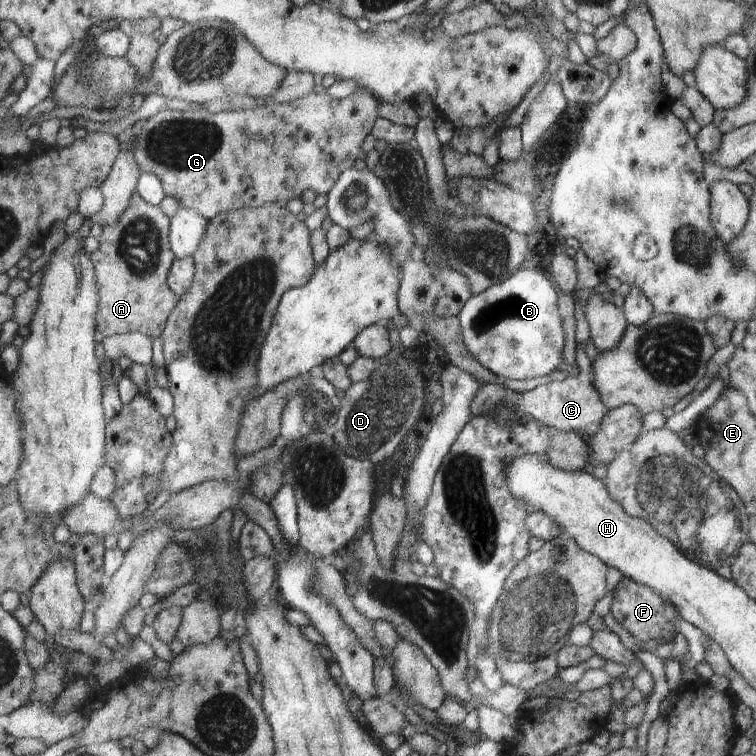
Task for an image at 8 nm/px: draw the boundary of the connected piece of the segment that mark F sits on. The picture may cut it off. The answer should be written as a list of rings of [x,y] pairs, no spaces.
[[[623,577],[617,584],[610,610],[612,616],[640,643],[656,638],[665,638],[664,642],[672,642],[676,635],[673,628],[679,619],[678,609],[673,604],[664,602],[662,596],[651,588],[638,584],[631,578]]]

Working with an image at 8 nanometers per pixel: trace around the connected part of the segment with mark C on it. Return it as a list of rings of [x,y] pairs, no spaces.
[[[576,375],[566,377],[562,381],[536,386],[523,393],[512,391],[496,383],[482,385],[472,399],[471,416],[484,415],[487,411],[492,411],[501,405],[509,407],[514,416],[531,416],[536,422],[544,423],[554,430],[584,433],[588,434],[589,438],[596,432],[607,411],[601,401],[601,395],[593,387],[592,382]]]

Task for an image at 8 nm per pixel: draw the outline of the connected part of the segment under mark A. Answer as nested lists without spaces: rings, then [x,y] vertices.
[[[138,193],[130,197],[128,208],[112,226],[102,227],[102,234],[97,238],[97,251],[89,254],[95,263],[96,280],[99,287],[99,314],[96,319],[104,337],[124,333],[141,332],[150,340],[162,336],[171,312],[179,301],[167,283],[175,253],[171,251],[169,228],[171,220],[158,205],[148,204]]]

